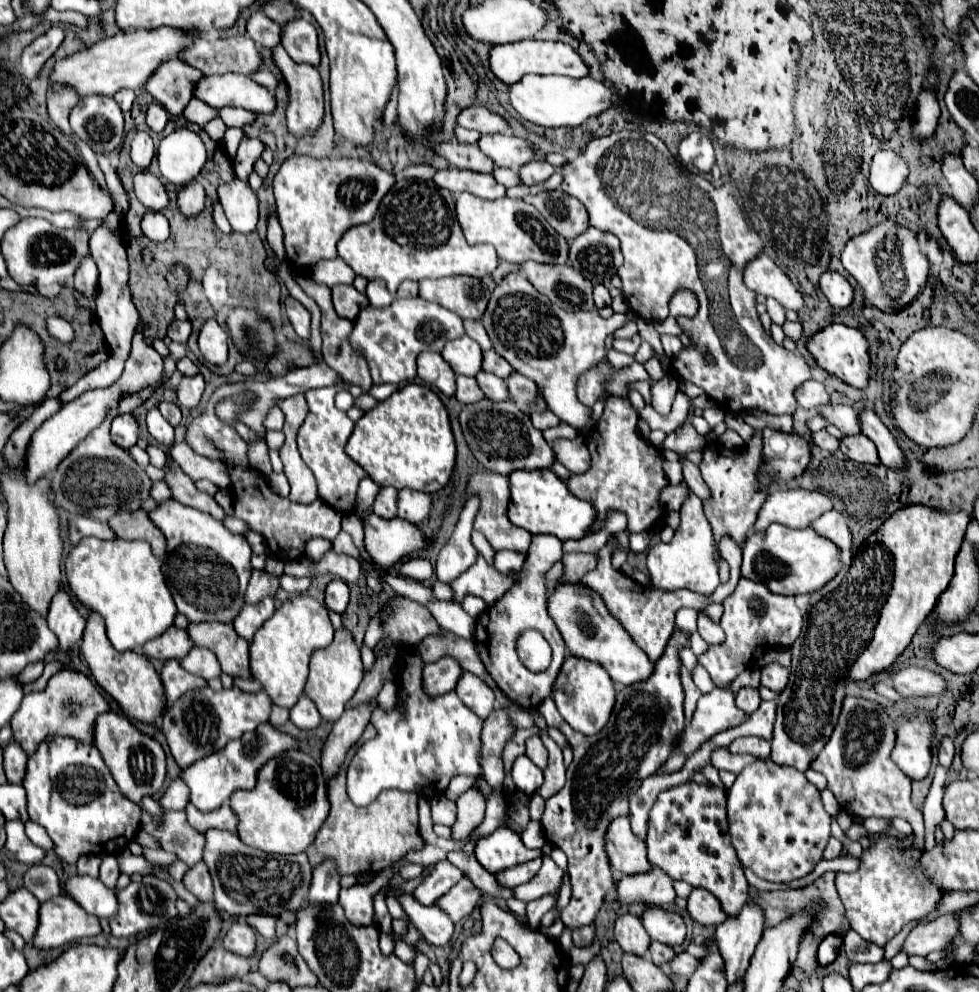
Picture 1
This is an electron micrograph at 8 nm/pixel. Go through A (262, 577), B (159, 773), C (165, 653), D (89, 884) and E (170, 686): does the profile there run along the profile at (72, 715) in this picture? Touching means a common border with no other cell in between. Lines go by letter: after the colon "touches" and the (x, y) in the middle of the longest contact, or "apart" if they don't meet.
A: apart
B: touches (94, 725)
C: apart
D: apart
E: apart

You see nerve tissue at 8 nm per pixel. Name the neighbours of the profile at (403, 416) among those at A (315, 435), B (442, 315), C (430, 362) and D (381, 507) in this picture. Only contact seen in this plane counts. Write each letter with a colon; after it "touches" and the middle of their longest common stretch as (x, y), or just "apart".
A: touches (351, 457)
B: touches (409, 382)
C: touches (426, 384)
D: touches (391, 486)

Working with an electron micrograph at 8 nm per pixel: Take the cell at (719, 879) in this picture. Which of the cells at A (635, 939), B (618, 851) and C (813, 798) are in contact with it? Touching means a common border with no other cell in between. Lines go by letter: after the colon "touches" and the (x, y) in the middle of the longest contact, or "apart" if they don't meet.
A: apart
B: touches (647, 854)
C: touches (729, 832)

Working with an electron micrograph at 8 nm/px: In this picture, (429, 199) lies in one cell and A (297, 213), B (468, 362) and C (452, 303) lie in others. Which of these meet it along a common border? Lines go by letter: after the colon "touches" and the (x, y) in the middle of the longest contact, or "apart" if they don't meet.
A: touches (364, 223)
B: apart
C: touches (453, 275)

